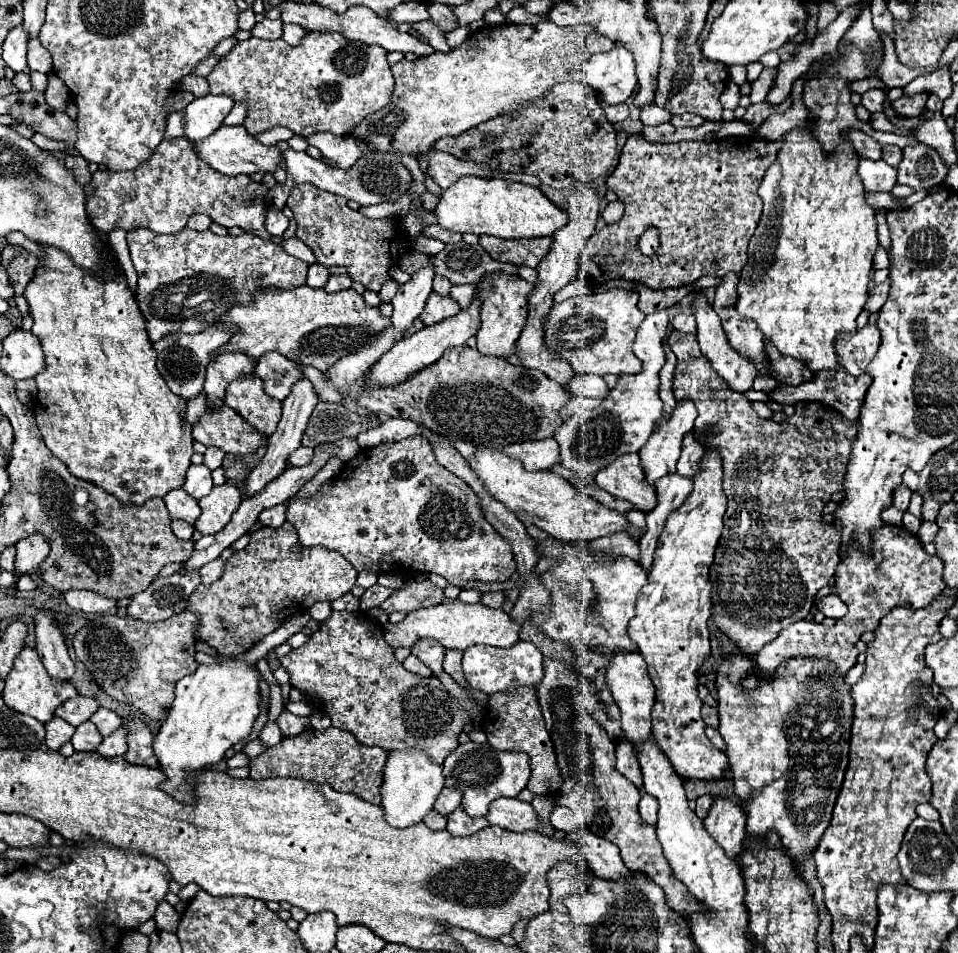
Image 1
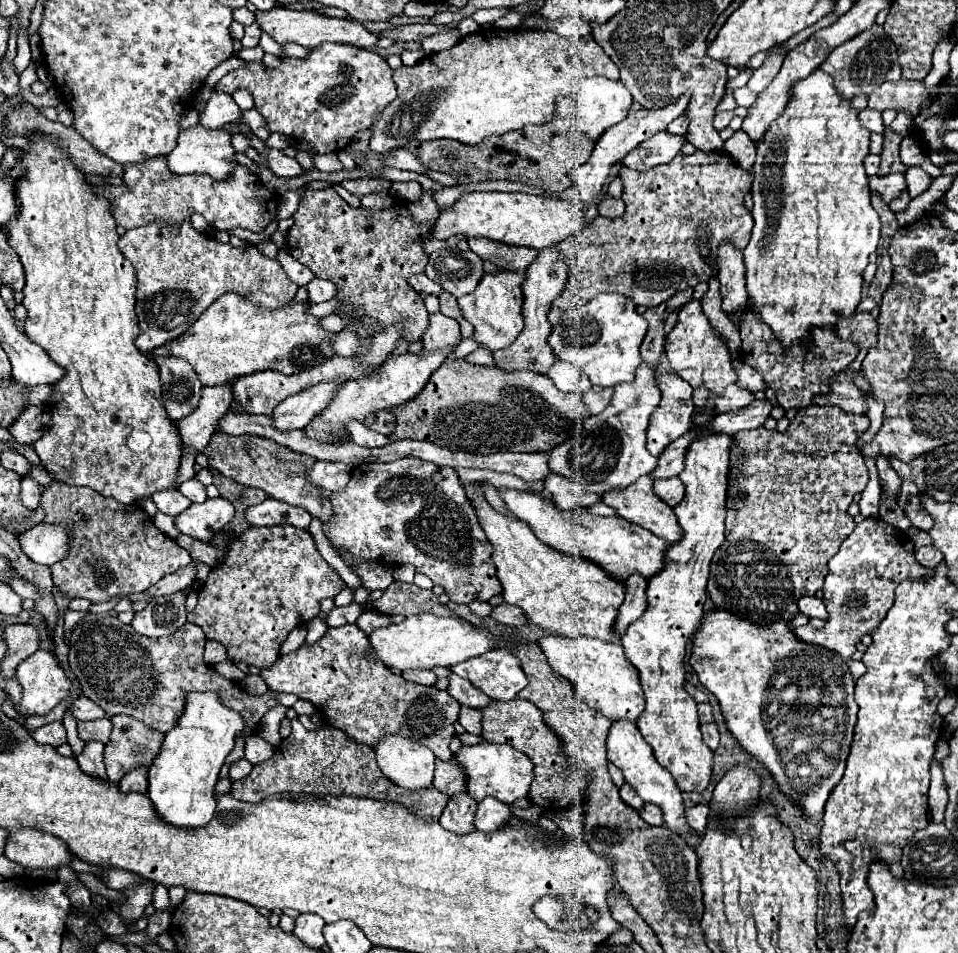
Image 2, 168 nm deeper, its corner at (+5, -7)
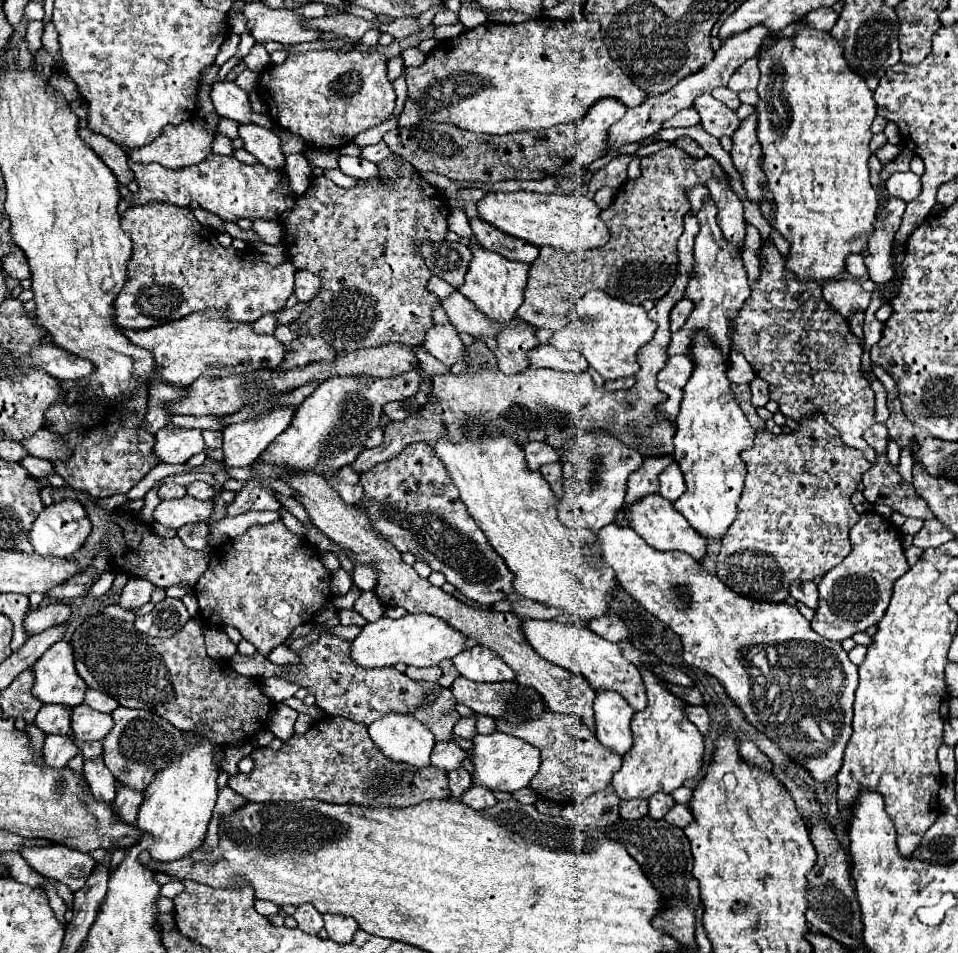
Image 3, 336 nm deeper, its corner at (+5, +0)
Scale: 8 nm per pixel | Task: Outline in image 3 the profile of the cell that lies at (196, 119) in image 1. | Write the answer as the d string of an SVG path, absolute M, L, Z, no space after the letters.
M217 81L211 89L211 99L219 117L235 119L237 123L257 123L273 129L273 121L265 113L253 113L249 95L233 81Z

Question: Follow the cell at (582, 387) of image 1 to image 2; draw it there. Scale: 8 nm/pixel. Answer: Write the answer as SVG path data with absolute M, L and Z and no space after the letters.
M557 362L555 366L551 366L551 370L547 372L547 376L553 380L553 384L561 392L585 394L585 392L593 390L587 374L581 374L581 370L577 370L575 366L569 366L567 362Z

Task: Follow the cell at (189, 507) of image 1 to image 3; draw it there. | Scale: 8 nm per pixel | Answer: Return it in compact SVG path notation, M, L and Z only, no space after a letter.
M163 483L159 487L157 495L159 495L159 499L175 499L175 497L179 499L179 497L187 495L187 489L181 487L181 485L177 485L177 483Z

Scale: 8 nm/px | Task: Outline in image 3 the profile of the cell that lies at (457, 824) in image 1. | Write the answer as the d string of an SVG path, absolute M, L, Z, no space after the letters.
M453 769L449 771L449 789L451 789L451 797L459 799L463 791L467 791L471 787L471 775L465 769Z

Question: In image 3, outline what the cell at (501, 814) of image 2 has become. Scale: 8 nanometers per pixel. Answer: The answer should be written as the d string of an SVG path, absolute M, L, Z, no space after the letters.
M471 785L463 795L461 795L461 803L473 807L473 809L485 809L485 807L491 807L491 803L495 801L493 793L485 787L479 787L479 785Z

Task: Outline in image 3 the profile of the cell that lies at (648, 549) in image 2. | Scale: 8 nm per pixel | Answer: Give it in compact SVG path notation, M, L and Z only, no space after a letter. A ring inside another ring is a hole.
M609 523L597 533L597 539L601 545L601 561L613 567L617 581L625 587L625 591L629 591L649 613L653 613L681 637L685 663L717 677L723 683L727 695L745 713L747 721L765 733L771 741L775 741L789 757L801 763L815 781L825 783L839 773L847 741L851 739L851 705L855 697L853 687L859 683L857 665L849 661L847 651L839 643L817 635L795 605L785 601L767 603L747 599L729 589L717 575L707 573L701 563L693 561L693 557L681 551L663 553L649 547L645 539L641 539L631 527L617 527ZM793 657L801 659L803 663L795 665ZM789 669L797 669L803 675L795 675L793 681L789 681ZM805 697L809 697L811 703L805 703ZM805 709L819 713L819 717L809 715ZM823 709L831 711L825 713Z

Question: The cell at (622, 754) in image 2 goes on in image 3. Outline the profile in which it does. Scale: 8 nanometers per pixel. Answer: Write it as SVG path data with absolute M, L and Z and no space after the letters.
M595 689L595 701L593 701L593 709L595 709L595 735L597 739L607 747L613 749L619 755L625 755L625 751L631 747L631 717L633 717L633 709L629 707L629 703L617 695L617 691L611 689Z

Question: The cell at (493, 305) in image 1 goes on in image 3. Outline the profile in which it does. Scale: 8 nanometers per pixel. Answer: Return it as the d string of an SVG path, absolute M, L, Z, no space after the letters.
M473 247L471 253L473 253L473 259L469 263L465 283L459 287L459 291L469 301L473 301L489 319L499 321L499 323L511 321L515 317L515 311L523 303L523 291L525 291L525 285L527 285L529 265L519 263L519 261L509 261L503 255L487 251L483 247Z

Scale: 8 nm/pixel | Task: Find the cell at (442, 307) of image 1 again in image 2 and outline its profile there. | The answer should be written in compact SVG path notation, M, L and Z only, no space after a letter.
M441 312L429 314L429 326L421 338L425 350L441 350L445 346L457 346L461 340L457 320L443 316Z

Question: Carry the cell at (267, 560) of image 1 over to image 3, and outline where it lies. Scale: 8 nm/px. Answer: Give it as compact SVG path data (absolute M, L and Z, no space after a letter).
M283 523L253 525L237 539L213 549L211 563L201 575L195 595L201 607L201 619L213 627L237 627L245 641L253 643L261 655L269 655L271 649L281 645L295 627L313 623L319 609L329 601L331 573L321 565L321 553L307 541L295 537Z

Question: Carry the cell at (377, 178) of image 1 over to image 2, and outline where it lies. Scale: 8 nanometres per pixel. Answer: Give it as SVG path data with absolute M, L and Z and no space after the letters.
M267 148L265 158L267 158L267 166L271 168L271 172L281 176L281 178L295 178L295 176L301 176L305 172L295 158L289 158L289 156L281 154L279 150Z

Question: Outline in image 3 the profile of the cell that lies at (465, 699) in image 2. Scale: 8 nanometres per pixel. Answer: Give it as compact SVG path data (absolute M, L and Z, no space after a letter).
M459 677L451 687L457 703L467 705L477 715L489 715L493 719L503 719L507 723L525 723L529 719L539 719L545 713L545 703L541 695L531 687L521 687L515 681L499 681L499 683L477 683L465 677Z

